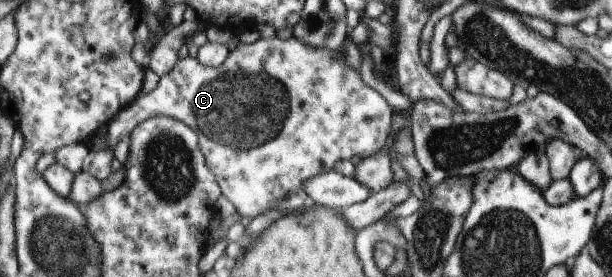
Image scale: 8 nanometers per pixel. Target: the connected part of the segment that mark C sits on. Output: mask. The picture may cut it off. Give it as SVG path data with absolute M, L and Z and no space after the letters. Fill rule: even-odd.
M274 36L267 40L265 38L258 39L253 44L239 44L234 50L230 51L228 60L226 60L220 68L204 66L204 64L201 64L196 57L190 58L190 56L187 56L186 58L179 60L178 64L176 64L176 67L170 72L170 74L166 74L161 78L160 83L155 90L152 90L150 94L141 94L137 101L126 106L126 109L123 109L121 113L118 114L118 117L114 118L113 122L110 122L110 126L107 127L106 131L106 148L95 154L88 171L94 176L94 178L98 178L98 180L106 180L106 178L112 174L112 158L115 158L114 148L118 146L118 142L120 142L122 138L126 138L126 136L131 137L134 130L137 129L142 122L149 120L151 117L170 116L171 118L176 118L178 121L184 122L187 126L192 127L193 130L197 132L199 143L201 144L204 157L206 158L207 166L216 176L217 182L221 184L223 196L234 205L240 216L247 217L251 220L256 216L274 210L274 206L276 206L278 202L282 202L290 192L302 190L310 178L316 178L317 176L320 176L320 174L330 172L330 170L335 169L336 164L342 162L342 160L350 160L351 158L354 158L354 156L361 159L372 157L384 148L386 142L388 142L388 134L392 124L392 108L390 108L388 100L386 100L380 92L376 92L374 88L370 88L370 86L367 86L362 82L358 70L359 68L352 68L346 63L345 53L346 52L340 54L339 50L314 48L314 46L308 46L308 44L300 42L300 40L294 36L288 40L280 40L280 38Z

